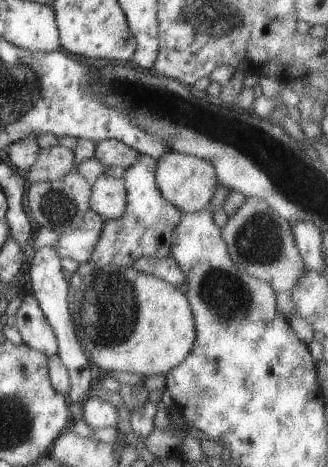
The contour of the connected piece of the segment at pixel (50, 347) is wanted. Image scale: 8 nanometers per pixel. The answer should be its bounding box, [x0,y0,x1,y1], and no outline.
[16,292,58,357]

